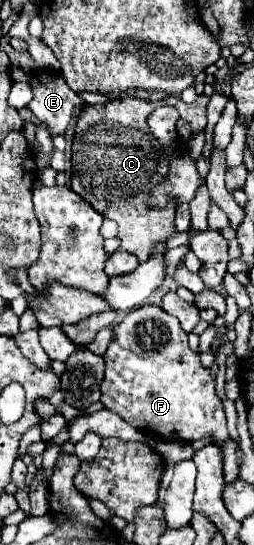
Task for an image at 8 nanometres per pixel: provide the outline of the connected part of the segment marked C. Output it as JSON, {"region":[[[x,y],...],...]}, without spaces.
{"region":[[[199,96],[193,104],[185,104],[181,98],[163,98],[159,102],[123,98],[113,100],[107,106],[87,106],[79,114],[71,148],[71,188],[83,196],[101,216],[119,224],[117,236],[121,238],[121,248],[135,254],[141,262],[151,256],[157,244],[167,242],[177,234],[175,200],[169,200],[165,208],[151,208],[147,204],[153,188],[167,178],[169,164],[177,156],[173,144],[169,144],[165,152],[155,140],[153,132],[147,128],[147,116],[157,106],[175,106],[193,132],[201,132],[207,124],[207,104],[203,104],[203,96]]]}

